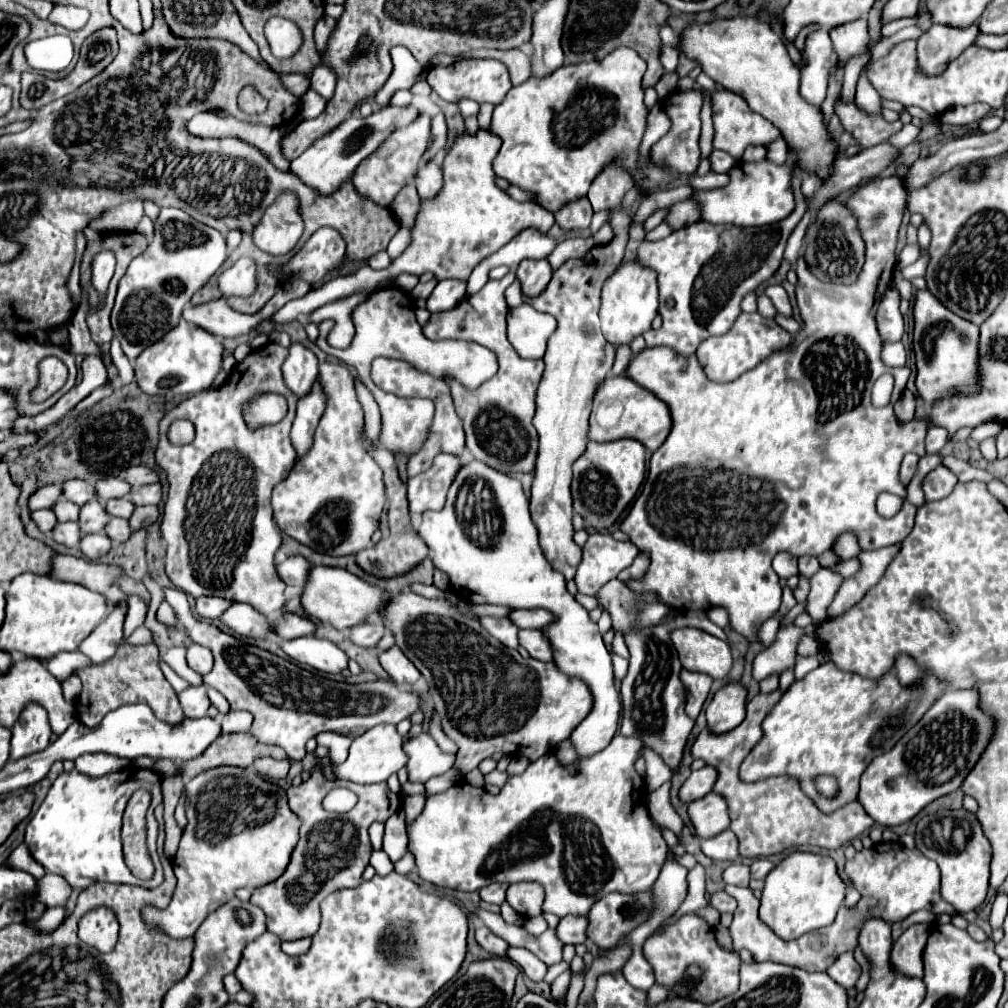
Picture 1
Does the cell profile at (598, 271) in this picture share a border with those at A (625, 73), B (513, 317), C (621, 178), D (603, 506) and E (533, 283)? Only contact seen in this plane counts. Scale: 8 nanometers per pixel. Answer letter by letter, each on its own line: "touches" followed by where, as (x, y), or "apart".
A: touches (639, 188)
B: touches (548, 314)
C: touches (623, 200)
D: touches (571, 477)
E: touches (544, 289)

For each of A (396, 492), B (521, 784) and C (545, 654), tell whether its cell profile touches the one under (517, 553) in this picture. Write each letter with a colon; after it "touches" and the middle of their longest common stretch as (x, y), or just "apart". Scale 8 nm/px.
A: touches (424, 541)
B: touches (600, 750)
C: touches (550, 644)

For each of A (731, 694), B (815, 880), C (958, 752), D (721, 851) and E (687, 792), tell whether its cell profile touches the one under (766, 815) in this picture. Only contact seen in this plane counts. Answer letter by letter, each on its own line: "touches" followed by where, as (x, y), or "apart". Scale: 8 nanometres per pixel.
A: touches (731, 728)
B: touches (796, 848)
C: touches (866, 811)
D: touches (736, 840)
E: touches (717, 773)

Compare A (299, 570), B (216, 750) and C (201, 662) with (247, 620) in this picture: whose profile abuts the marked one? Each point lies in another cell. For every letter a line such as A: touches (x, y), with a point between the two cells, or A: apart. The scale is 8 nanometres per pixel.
A: apart
B: apart
C: apart

